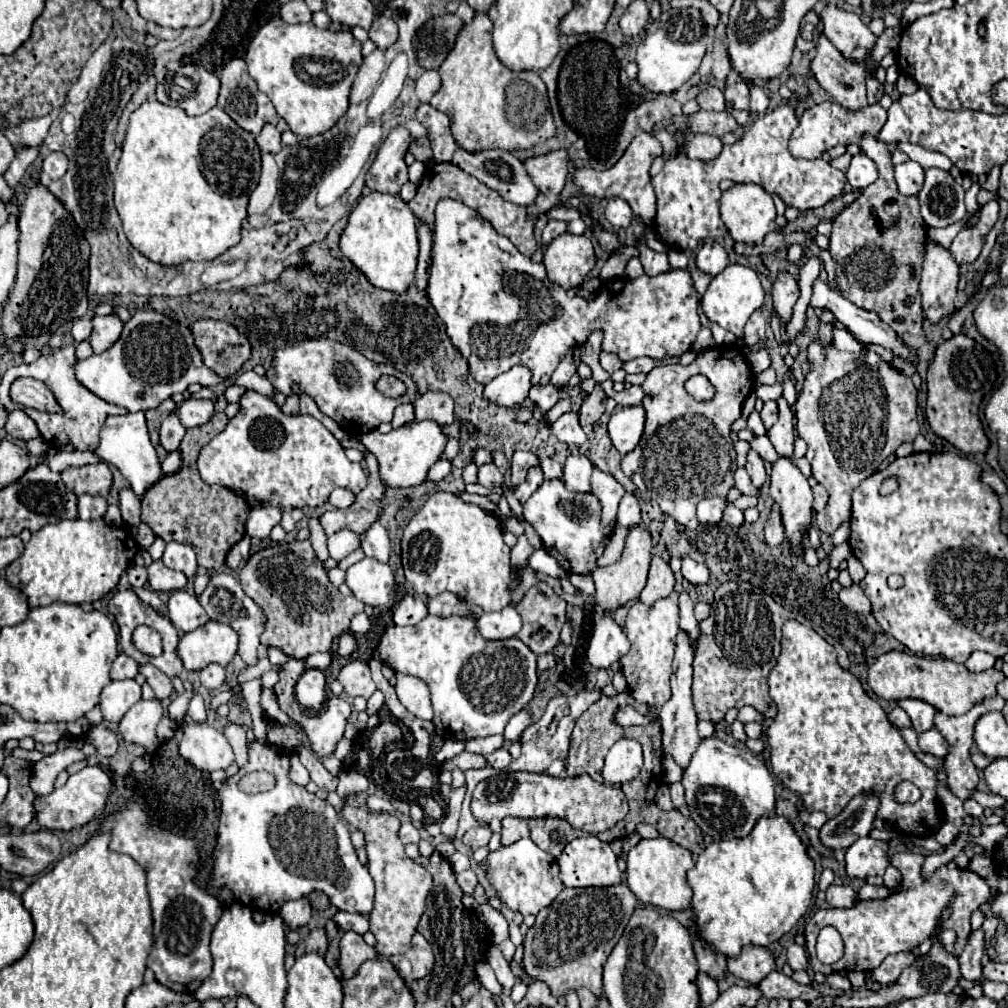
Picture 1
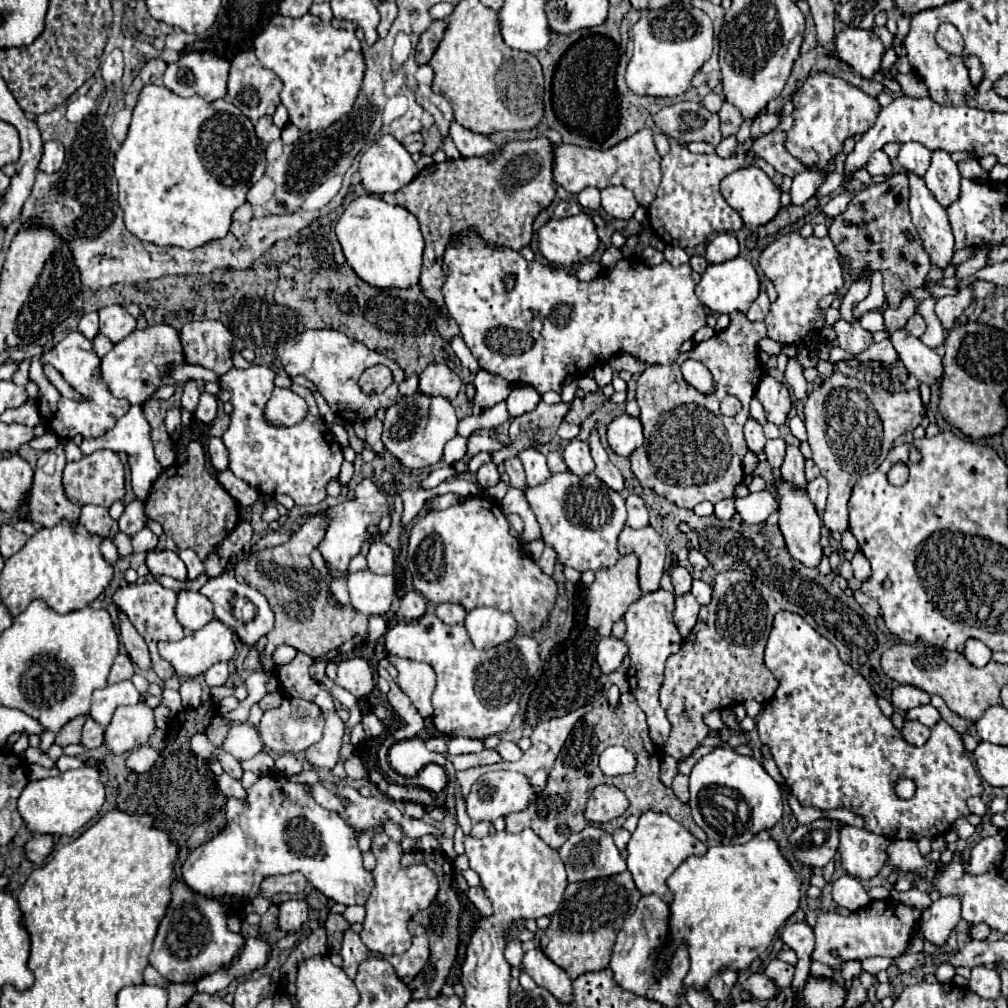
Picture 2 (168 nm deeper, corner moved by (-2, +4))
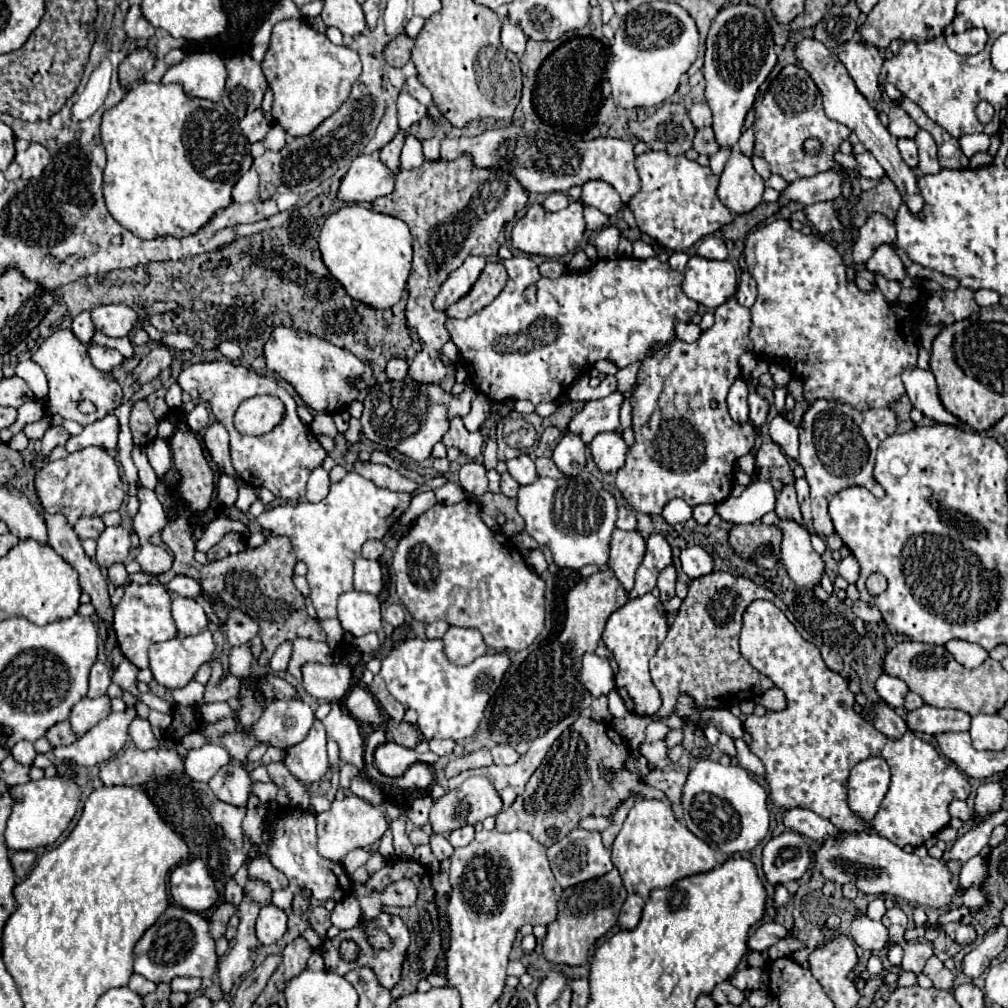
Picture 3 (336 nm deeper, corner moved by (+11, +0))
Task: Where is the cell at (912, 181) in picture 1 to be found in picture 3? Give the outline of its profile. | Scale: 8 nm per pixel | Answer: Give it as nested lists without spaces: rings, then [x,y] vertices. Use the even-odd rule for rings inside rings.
[[[900,139],[898,141],[898,149],[900,149],[900,155],[902,155],[904,163],[910,169],[916,169],[916,165],[918,165],[918,149],[916,149],[916,143],[912,139]]]

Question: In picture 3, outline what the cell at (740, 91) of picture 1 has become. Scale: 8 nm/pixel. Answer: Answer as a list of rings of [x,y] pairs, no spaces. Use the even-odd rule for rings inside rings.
[[[704,127],[704,129],[700,129],[696,133],[696,137],[694,137],[694,149],[698,153],[706,153],[708,157],[714,155],[720,149],[720,145],[718,145],[718,141],[714,137],[714,129],[712,127]]]

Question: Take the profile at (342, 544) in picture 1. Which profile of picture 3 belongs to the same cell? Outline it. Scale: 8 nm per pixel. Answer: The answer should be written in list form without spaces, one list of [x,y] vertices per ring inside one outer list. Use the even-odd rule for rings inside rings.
[[[348,473],[342,481],[330,485],[330,493],[320,503],[278,505],[264,511],[258,521],[272,535],[286,535],[292,539],[294,553],[306,563],[306,579],[310,583],[310,599],[320,619],[336,615],[336,601],[344,591],[352,589],[352,567],[360,557],[360,547],[368,539],[382,539],[386,531],[400,519],[410,505],[410,495],[392,493],[376,487],[358,473]]]

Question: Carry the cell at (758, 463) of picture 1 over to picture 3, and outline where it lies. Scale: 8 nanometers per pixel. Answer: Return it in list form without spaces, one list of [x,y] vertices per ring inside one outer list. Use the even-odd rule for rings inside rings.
[[[740,377],[730,393],[728,393],[728,409],[730,409],[730,417],[736,421],[736,423],[746,423],[748,421],[748,403],[746,403],[746,397],[748,397],[748,387],[744,383],[744,379]]]

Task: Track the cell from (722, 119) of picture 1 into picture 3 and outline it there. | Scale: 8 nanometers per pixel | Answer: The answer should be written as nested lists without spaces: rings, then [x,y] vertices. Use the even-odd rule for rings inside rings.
[[[664,103],[644,121],[630,121],[630,131],[654,151],[680,155],[692,149],[696,127],[680,103]]]

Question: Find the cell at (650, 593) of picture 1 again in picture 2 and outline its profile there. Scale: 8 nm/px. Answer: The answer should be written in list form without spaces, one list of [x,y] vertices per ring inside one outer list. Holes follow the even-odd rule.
[[[625,527],[618,538],[618,550],[621,555],[635,553],[639,557],[639,587],[643,593],[659,589],[663,577],[663,567],[667,563],[667,547],[661,535],[651,527],[631,529]]]

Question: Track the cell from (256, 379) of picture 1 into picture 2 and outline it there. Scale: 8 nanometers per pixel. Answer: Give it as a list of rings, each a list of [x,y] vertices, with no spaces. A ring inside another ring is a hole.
[[[153,325],[145,331],[133,331],[121,343],[117,343],[101,361],[101,375],[109,385],[111,393],[127,399],[131,405],[141,405],[147,401],[161,385],[163,375],[167,375],[167,363],[183,363],[183,349],[179,341],[179,331],[169,325]]]

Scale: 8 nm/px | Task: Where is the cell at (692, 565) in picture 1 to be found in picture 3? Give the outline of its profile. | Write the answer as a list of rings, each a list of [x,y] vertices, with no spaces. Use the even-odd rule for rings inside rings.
[[[688,547],[680,553],[680,561],[682,561],[682,569],[690,579],[698,579],[702,575],[708,575],[712,571],[712,557],[702,549],[702,547]]]

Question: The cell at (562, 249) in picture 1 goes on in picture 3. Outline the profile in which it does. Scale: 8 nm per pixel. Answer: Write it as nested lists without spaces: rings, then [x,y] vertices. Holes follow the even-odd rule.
[[[570,201],[570,205],[564,211],[556,213],[548,213],[542,209],[542,205],[534,203],[528,207],[526,215],[512,229],[512,245],[528,255],[556,259],[566,253],[574,253],[582,241],[582,235],[584,235],[584,217],[580,201]]]

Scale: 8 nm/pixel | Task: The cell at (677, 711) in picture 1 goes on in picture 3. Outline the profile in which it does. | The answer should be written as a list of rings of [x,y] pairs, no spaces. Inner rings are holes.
[[[670,565],[668,569],[664,569],[658,577],[658,589],[660,589],[660,603],[664,605],[668,599],[672,599],[676,593],[674,593],[674,583],[676,583],[676,571],[674,567]]]

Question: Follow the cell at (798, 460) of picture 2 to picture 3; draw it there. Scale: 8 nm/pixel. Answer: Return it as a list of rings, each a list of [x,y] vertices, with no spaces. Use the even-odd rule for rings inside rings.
[[[792,483],[782,487],[780,495],[776,497],[776,509],[774,511],[776,511],[776,515],[780,515],[780,519],[794,519],[796,523],[804,525],[798,503],[796,503],[796,489]]]

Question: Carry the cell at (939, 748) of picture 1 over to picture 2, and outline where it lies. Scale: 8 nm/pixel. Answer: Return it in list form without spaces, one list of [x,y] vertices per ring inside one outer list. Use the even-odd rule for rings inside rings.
[[[905,719],[905,721],[903,721],[901,735],[903,735],[903,739],[905,739],[907,743],[921,747],[921,745],[929,739],[931,729],[925,727],[925,725],[921,725],[921,723],[917,723],[917,721],[907,721],[907,719]]]

